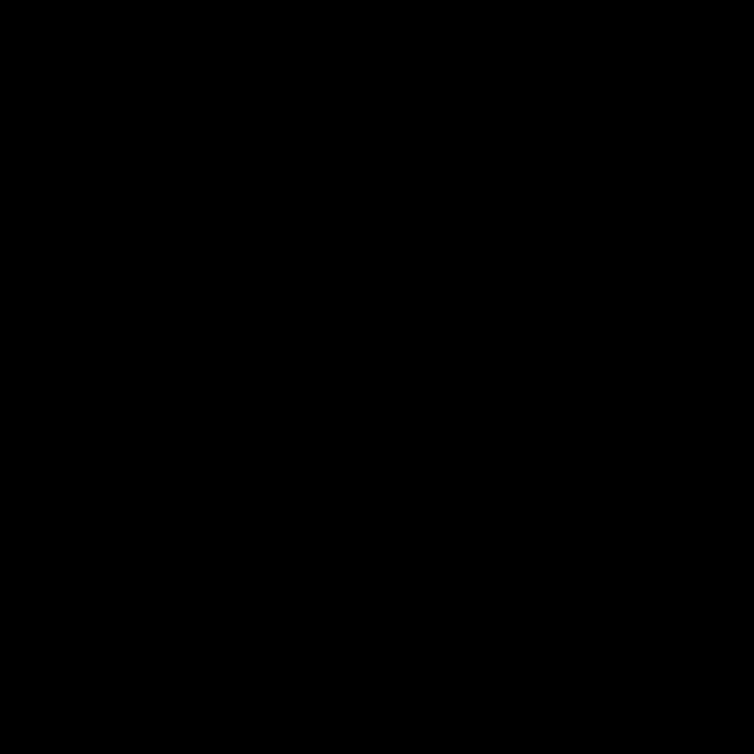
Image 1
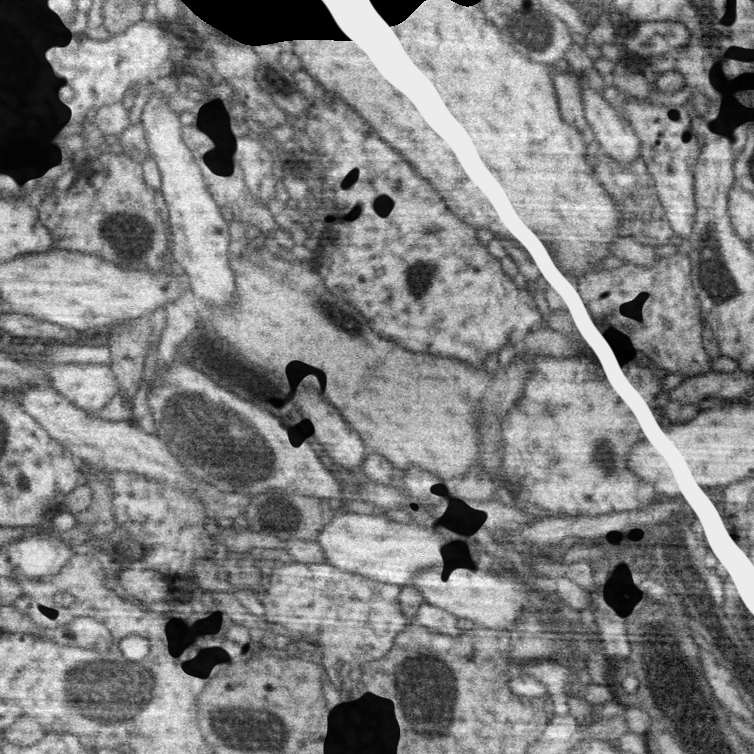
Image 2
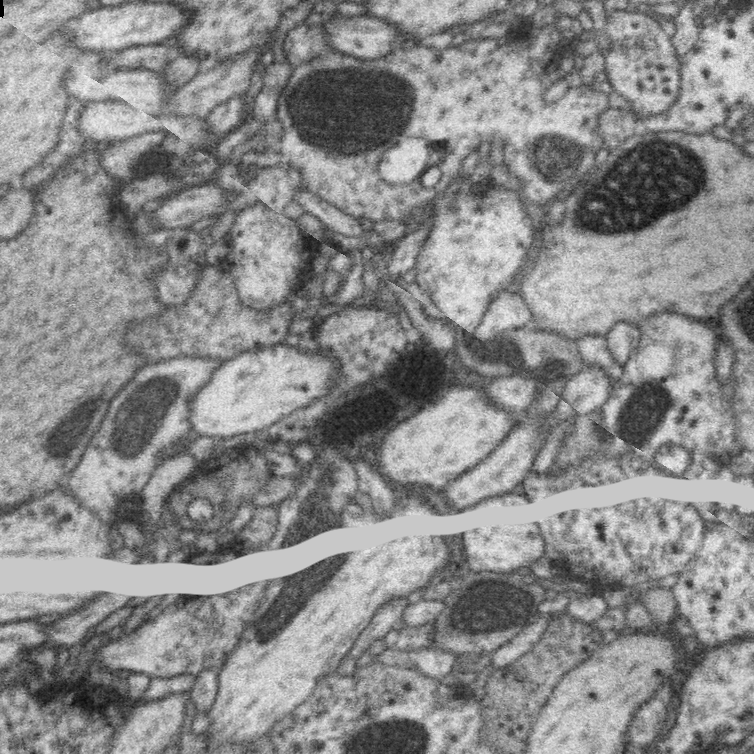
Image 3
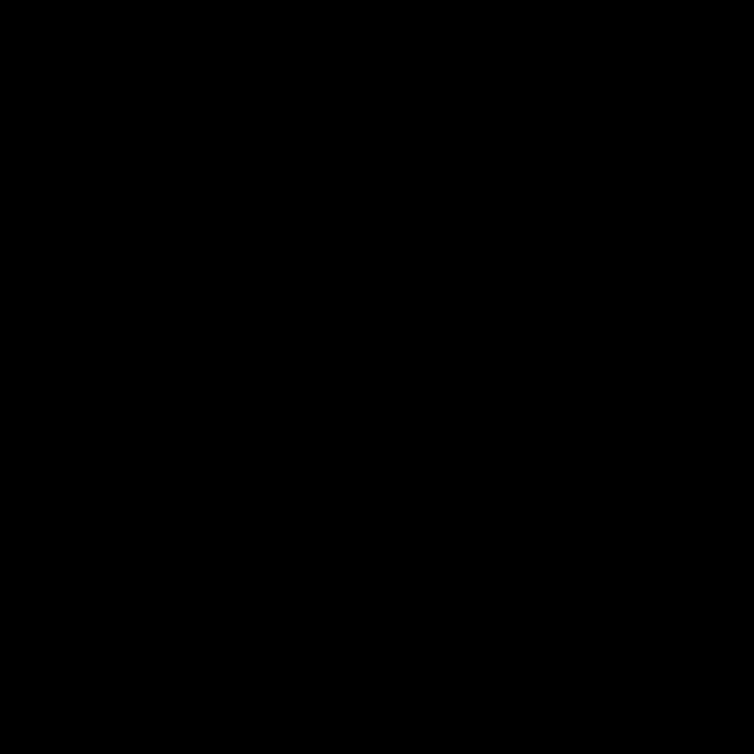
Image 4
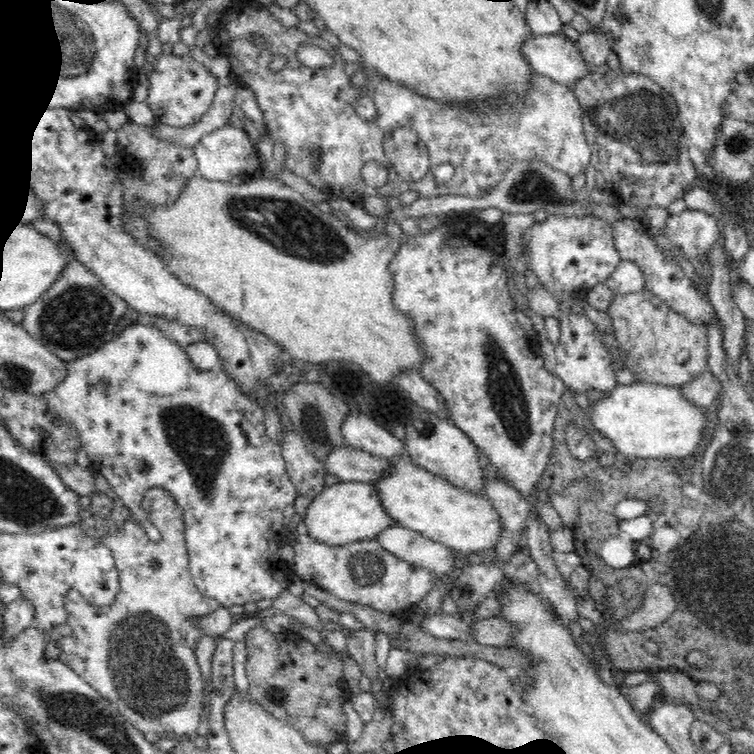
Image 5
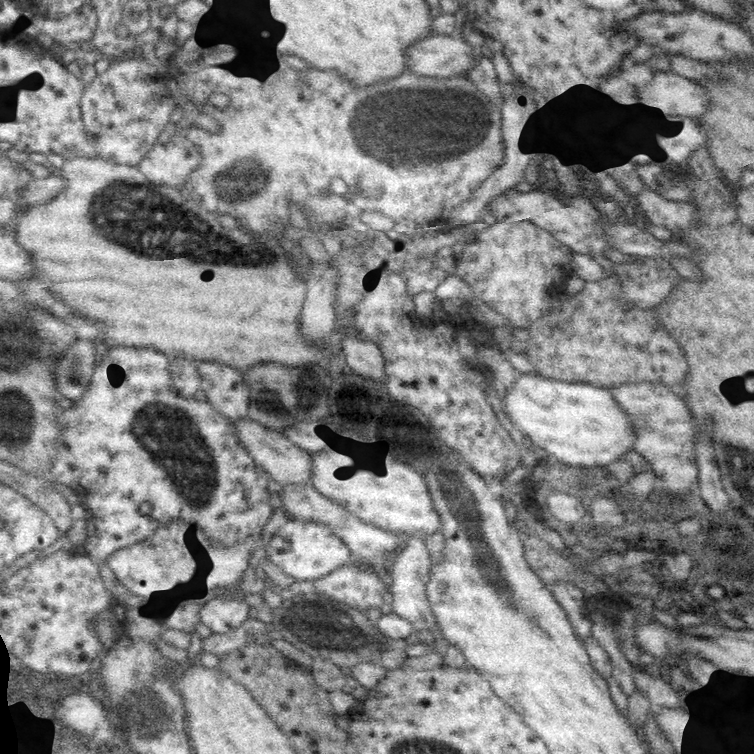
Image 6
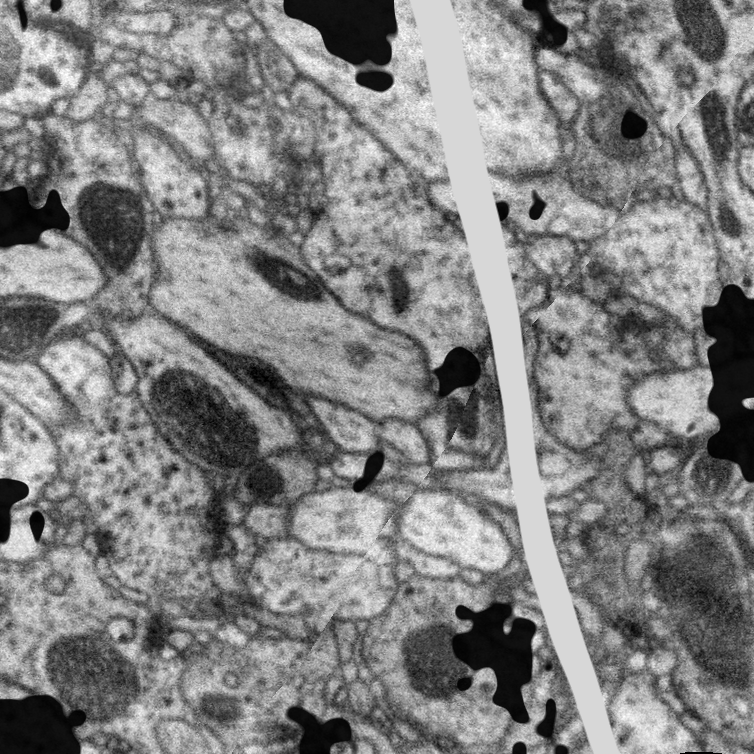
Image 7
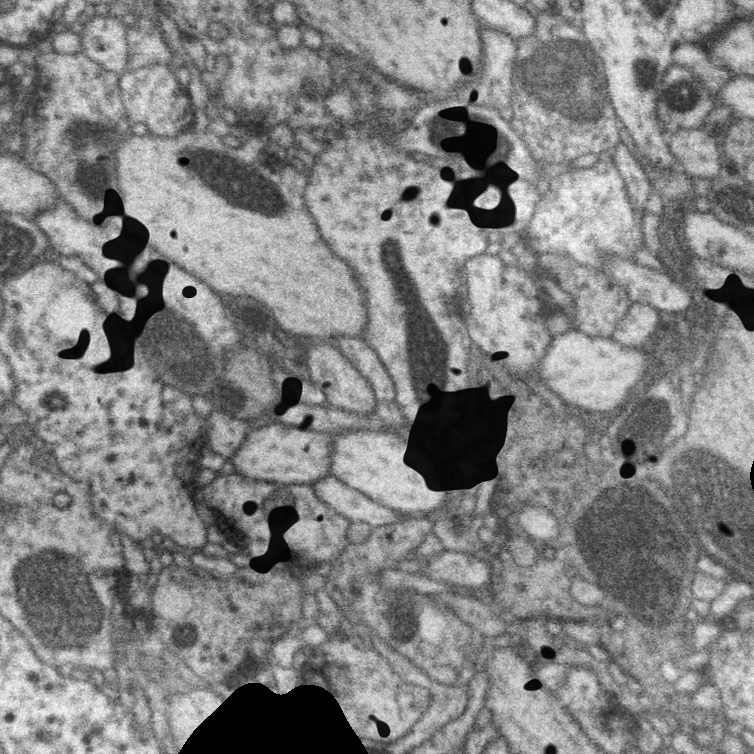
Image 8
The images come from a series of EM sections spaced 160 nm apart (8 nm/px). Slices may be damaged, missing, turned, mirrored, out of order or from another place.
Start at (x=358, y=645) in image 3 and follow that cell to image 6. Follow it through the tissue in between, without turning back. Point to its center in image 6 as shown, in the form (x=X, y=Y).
(x=410, y=574)

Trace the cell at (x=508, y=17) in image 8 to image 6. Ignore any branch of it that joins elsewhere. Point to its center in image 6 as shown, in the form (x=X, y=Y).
(x=446, y=57)

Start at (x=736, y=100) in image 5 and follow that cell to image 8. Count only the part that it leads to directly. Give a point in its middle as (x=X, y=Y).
(x=711, y=73)

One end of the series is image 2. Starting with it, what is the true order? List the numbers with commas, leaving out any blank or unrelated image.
2, 7, 8, 5, 6, 3

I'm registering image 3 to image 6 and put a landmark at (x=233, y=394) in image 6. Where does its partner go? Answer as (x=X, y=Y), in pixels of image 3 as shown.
(x=574, y=372)

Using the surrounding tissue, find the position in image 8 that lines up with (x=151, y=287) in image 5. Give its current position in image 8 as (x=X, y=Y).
(x=64, y=224)

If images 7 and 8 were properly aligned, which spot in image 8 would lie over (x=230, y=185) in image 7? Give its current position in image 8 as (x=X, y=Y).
(x=225, y=111)

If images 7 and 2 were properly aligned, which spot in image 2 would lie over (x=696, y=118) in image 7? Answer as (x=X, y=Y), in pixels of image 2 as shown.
(x=687, y=168)

